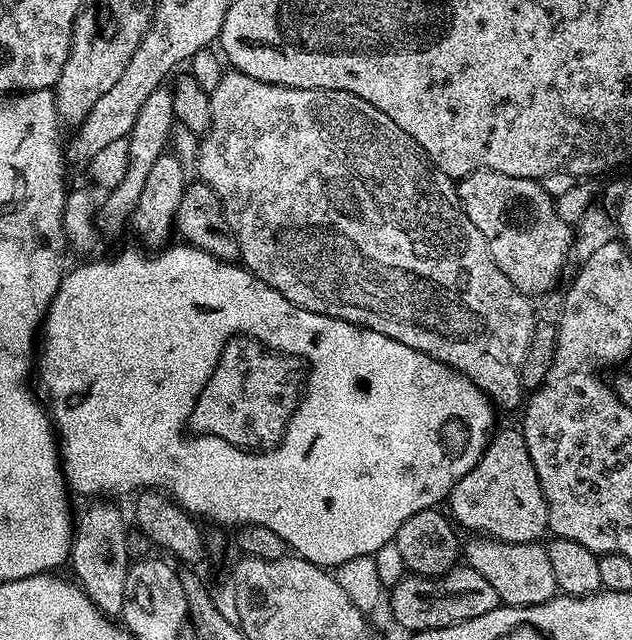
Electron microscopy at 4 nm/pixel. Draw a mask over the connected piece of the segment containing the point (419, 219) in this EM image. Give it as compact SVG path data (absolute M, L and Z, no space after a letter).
M234 70L224 71L221 82L217 84L217 90L210 92L212 106L212 122L211 127L206 131L205 135L199 141L199 176L198 179L202 183L213 186L213 190L217 194L217 198L221 198L221 206L223 213L227 216L229 226L233 230L233 234L239 243L239 254L242 263L254 276L259 276L269 286L273 286L273 290L277 290L285 298L289 298L289 302L293 302L297 306L301 306L310 312L317 314L325 314L332 316L338 320L344 320L350 324L360 324L363 328L369 330L377 330L377 334L385 334L389 338L397 338L397 342L405 342L405 346L413 346L413 350L421 350L425 354L429 354L433 358L437 358L441 363L456 368L462 376L467 376L470 380L487 395L492 405L496 409L515 408L518 409L525 400L525 389L521 382L521 366L527 357L527 351L531 345L531 333L535 331L537 317L535 317L535 308L530 304L528 297L516 288L513 281L505 275L497 266L497 262L493 262L493 254L489 254L489 246L485 242L485 238L481 234L481 230L477 230L477 226L473 226L473 222L469 222L469 218L465 214L465 210L459 204L459 193L457 184L452 177L447 176L437 165L432 162L425 154L425 150L413 138L409 138L409 134L405 134L405 130L401 130L397 126L397 122L393 122L393 118L389 118L385 114L381 114L381 110L377 110L377 106L373 106L369 102L365 102L365 98L357 98L357 94L349 94L345 90L325 90L324 88L290 88L284 84L270 84L269 82L261 82L257 78L249 78L245 74Z

